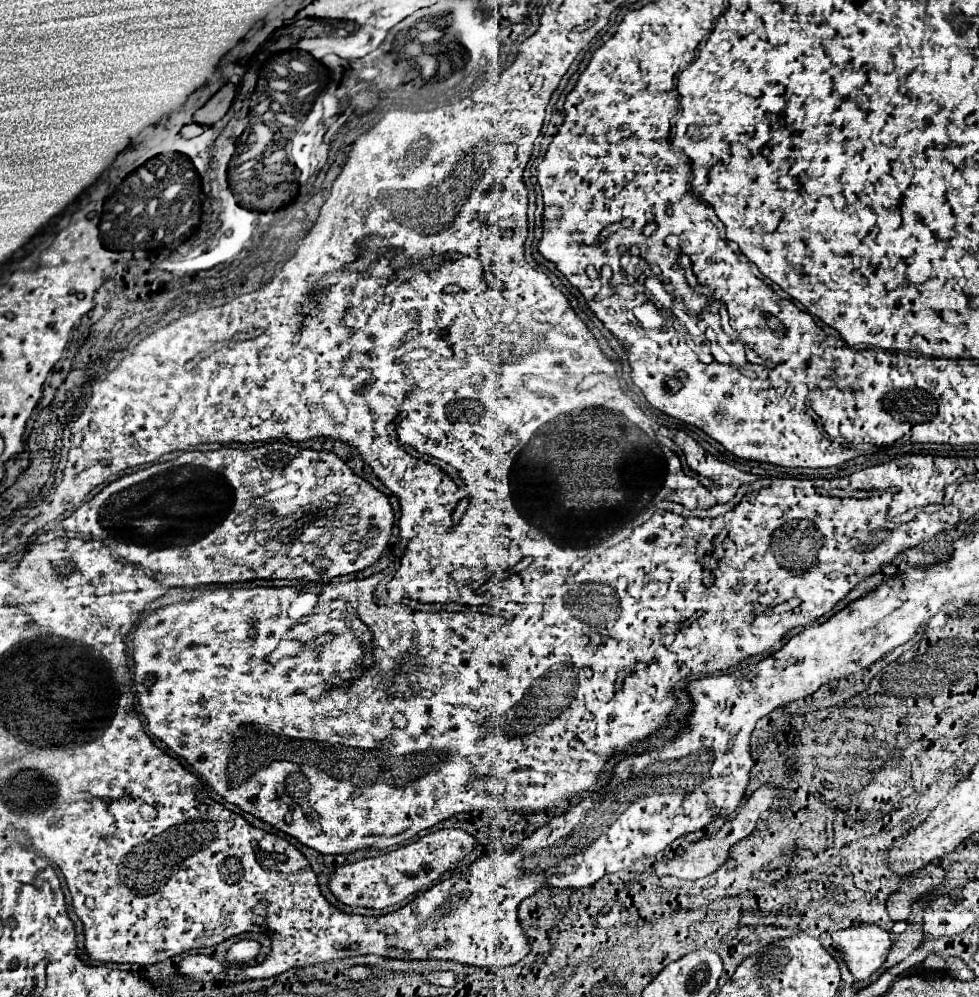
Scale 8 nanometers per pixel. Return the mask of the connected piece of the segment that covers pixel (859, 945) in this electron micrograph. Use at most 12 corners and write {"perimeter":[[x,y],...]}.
{"perimeter":[[864,923],[832,933],[856,981],[878,971],[888,931]]}

